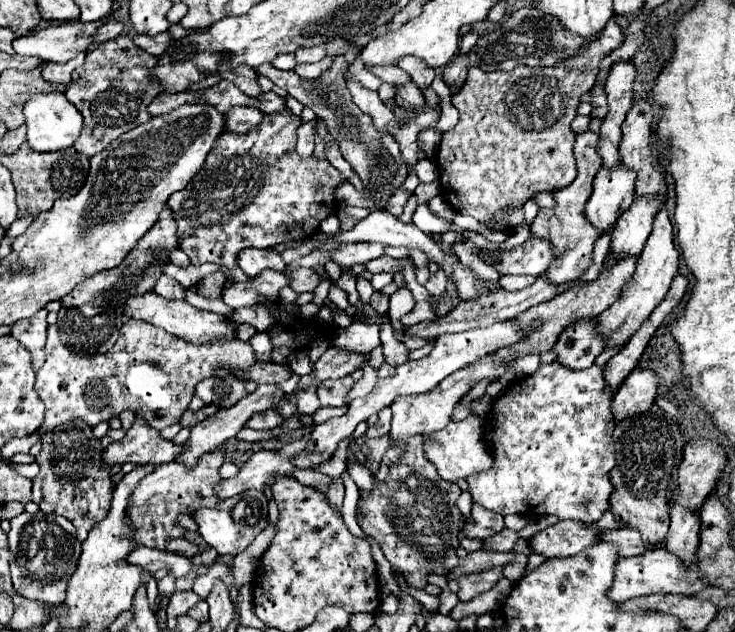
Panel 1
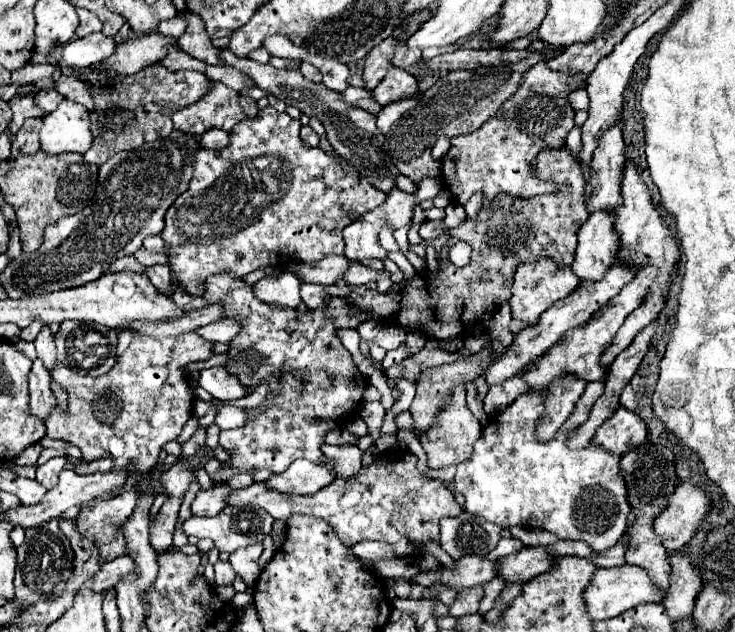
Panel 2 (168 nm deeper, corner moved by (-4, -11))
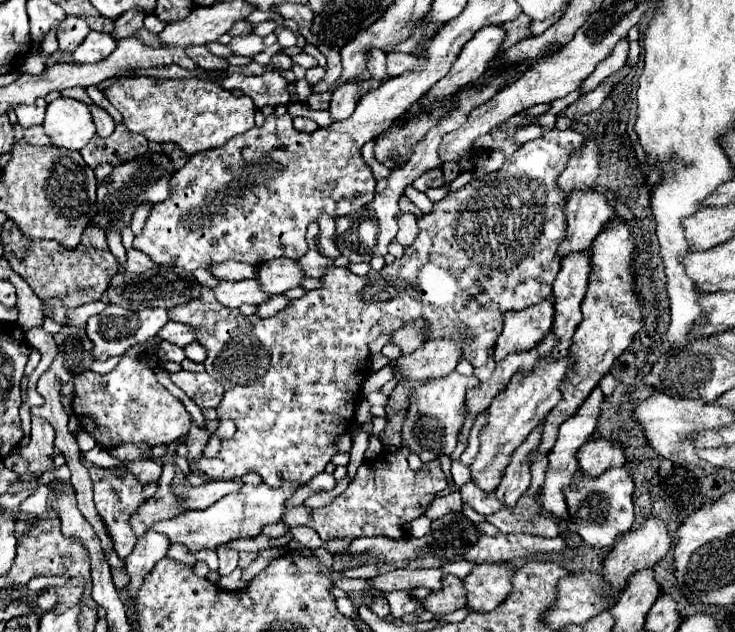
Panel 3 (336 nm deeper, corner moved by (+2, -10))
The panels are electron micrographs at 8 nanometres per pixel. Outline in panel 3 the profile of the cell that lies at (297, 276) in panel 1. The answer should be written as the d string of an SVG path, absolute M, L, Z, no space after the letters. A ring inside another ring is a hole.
M254 279L232 281L232 283L222 281L214 287L214 295L224 307L230 307L230 309L240 307L242 303L260 305L270 299L270 295L264 295L264 291L260 291L260 283L256 283Z

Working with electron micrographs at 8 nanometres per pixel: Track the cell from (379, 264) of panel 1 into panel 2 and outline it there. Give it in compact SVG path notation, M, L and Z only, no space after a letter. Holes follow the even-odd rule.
M352 262L350 268L346 270L346 284L354 284L354 286L360 286L360 284L368 284L368 282L376 282L378 280L378 274L380 270L374 270L370 266L364 266L360 262Z

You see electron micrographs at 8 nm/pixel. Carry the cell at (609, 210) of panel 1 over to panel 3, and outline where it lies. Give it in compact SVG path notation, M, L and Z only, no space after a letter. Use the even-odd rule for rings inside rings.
M588 251L584 253L576 253L576 255L568 255L566 259L562 259L562 269L556 277L556 281L552 283L552 301L554 301L554 323L552 323L552 333L556 335L556 347L552 349L552 357L554 359L562 359L568 351L568 347L572 345L572 335L578 327L578 323L582 321L582 311L580 311L580 303L586 295L588 289L588 261L590 255Z

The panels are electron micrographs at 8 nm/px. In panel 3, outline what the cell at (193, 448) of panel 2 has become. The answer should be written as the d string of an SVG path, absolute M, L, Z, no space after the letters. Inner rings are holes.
M166 463L162 466L158 491L156 495L138 507L138 511L130 517L130 527L136 537L140 537L146 529L150 529L156 521L172 519L178 513L182 513L180 507L176 507L176 495L171 492L171 480L175 476L174 463Z

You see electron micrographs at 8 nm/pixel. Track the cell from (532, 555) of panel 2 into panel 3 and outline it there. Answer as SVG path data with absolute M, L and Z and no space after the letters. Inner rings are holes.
M506 563L476 565L464 577L466 607L474 613L488 613L496 609L512 591L512 575L514 569L510 569Z

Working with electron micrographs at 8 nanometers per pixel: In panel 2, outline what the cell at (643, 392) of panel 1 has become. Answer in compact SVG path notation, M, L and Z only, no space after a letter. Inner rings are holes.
M620 406L598 430L594 436L594 442L608 448L610 452L622 456L634 444L644 442L648 436L646 422L632 410Z

